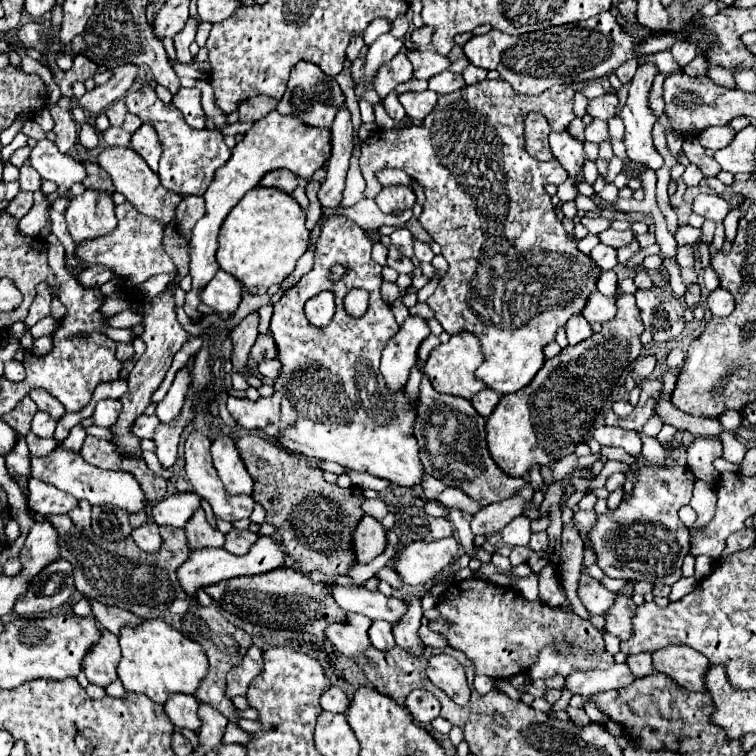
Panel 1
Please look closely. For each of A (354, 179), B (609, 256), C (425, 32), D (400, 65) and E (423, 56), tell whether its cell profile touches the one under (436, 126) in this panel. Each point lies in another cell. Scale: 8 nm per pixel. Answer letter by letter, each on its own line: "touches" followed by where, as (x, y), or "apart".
A: touches (361, 172)
B: touches (595, 262)
C: apart
D: apart
E: apart

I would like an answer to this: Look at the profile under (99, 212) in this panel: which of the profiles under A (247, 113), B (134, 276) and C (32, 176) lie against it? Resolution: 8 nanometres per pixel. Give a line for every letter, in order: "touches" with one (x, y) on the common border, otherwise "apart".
A: apart
B: touches (104, 235)
C: apart

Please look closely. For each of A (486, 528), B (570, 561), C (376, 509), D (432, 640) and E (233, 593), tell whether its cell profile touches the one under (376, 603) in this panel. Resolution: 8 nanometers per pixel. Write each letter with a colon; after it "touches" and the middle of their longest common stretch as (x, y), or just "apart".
A: apart
B: apart
C: apart
D: apart
E: touches (335, 600)

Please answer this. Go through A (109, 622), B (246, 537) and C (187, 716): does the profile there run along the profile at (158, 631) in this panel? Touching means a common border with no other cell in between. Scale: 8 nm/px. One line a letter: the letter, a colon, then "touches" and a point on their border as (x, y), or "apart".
A: touches (130, 627)
B: apart
C: touches (176, 693)

